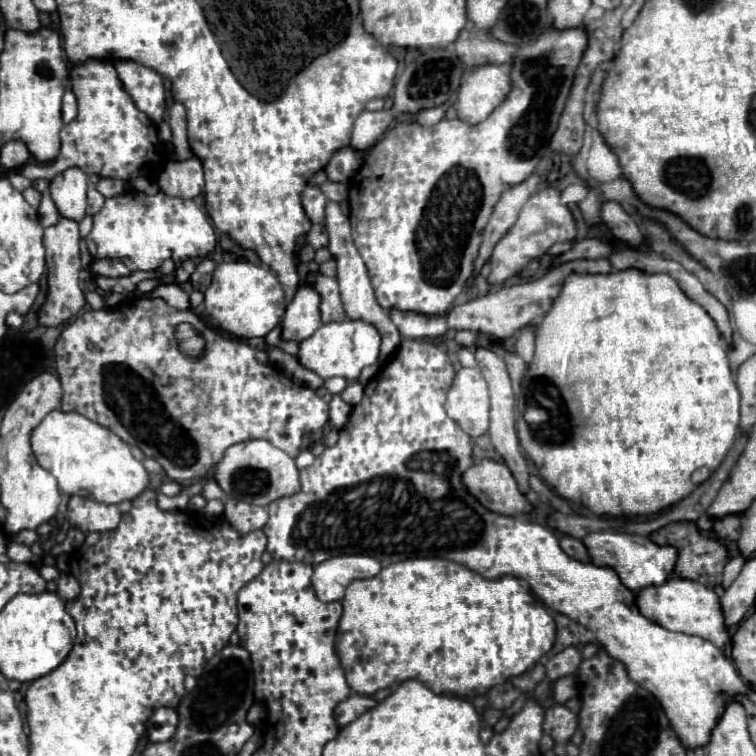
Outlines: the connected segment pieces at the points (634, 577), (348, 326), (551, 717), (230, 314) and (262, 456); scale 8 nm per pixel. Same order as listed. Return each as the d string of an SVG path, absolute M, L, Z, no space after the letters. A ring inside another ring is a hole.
M597 532L585 536L583 544L587 546L593 564L611 566L619 574L621 582L633 592L639 592L647 586L661 586L675 572L675 556L677 556L675 548L659 546L651 542L647 536L625 534L625 532Z
M343 320L343 322L323 324L313 336L303 340L299 344L297 358L305 368L313 370L321 378L343 376L349 382L353 382L359 378L365 366L373 366L379 362L379 348L381 348L381 336L373 324L367 324L363 320Z
M555 704L555 706L547 708L543 730L549 736L553 736L553 740L565 744L565 742L571 740L571 736L575 734L577 728L579 728L579 718L567 706Z
M221 262L213 272L213 282L205 290L205 312L223 330L239 338L263 338L281 320L285 312L285 292L277 276L251 262Z
M249 440L227 448L223 460L215 468L215 480L229 496L255 506L267 506L277 498L299 492L301 488L295 460L267 440Z

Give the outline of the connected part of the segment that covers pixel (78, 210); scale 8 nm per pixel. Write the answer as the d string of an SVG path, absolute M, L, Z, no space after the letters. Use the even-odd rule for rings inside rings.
M67 168L51 180L51 198L61 216L81 222L87 208L87 174L81 168Z

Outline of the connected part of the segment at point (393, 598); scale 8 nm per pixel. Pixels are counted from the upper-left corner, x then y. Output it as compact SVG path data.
M419 557L391 564L391 566L383 568L373 578L353 580L349 584L349 588L345 592L345 598L343 598L343 616L341 616L339 628L337 628L337 656L339 656L341 666L345 670L347 684L357 694L371 696L377 690L383 690L383 688L389 688L393 684L399 684L399 682L405 682L405 680L413 678L413 680L423 682L435 694L448 694L467 698L475 695L485 695L489 688L493 688L497 684L503 684L509 678L531 670L541 660L541 656L551 650L551 646L555 642L555 634L557 634L557 626L555 626L555 620L551 618L551 614L547 612L547 608L527 588L523 588L515 576L503 576L501 580L485 580L477 572L471 572L469 568L465 568L463 564L457 564L457 562L451 562L451 560L443 560L443 557Z

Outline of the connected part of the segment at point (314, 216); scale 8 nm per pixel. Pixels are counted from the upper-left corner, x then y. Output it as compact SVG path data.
M307 186L303 190L303 196L309 196L309 220L311 222L323 222L325 218L325 204L327 204L327 198L325 194L321 192L319 186Z

